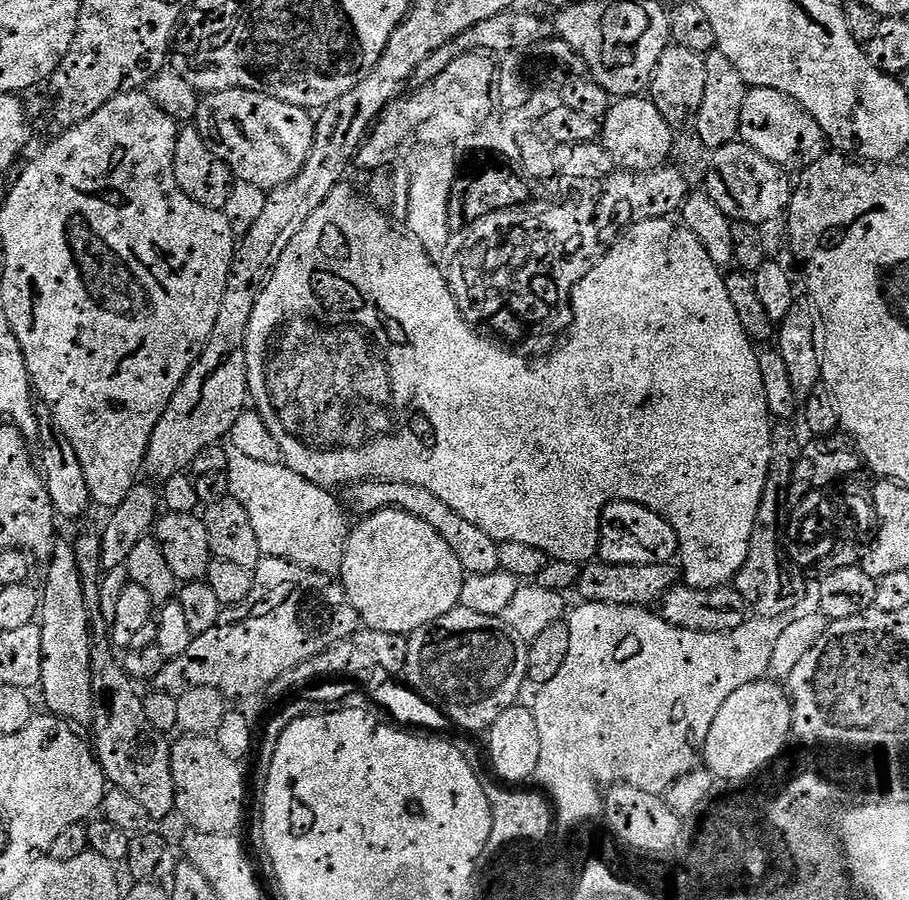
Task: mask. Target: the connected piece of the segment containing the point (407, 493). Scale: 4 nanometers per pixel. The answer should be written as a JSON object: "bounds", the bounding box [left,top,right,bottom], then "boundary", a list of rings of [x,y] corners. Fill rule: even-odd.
{"bounds":[343,480,501,576],"boundary":[[[361,480],[359,484],[347,485],[343,492],[343,507],[349,513],[352,511],[356,518],[373,516],[375,512],[381,512],[387,508],[399,508],[401,512],[426,522],[426,526],[434,526],[434,530],[438,530],[438,534],[448,543],[450,550],[454,550],[458,562],[464,567],[467,575],[477,576],[501,571],[501,545],[497,541],[491,540],[486,534],[482,534],[482,530],[478,530],[478,526],[466,522],[462,518],[462,514],[454,514],[454,510],[450,510],[450,506],[446,506],[446,502],[434,498],[434,494],[430,494],[430,490],[422,490],[422,486],[410,486],[393,480]]]}

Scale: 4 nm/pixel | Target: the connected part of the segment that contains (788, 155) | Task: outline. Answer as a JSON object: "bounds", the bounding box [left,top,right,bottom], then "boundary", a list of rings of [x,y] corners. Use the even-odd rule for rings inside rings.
{"bounds":[739,87,826,170],"boundary":[[[749,87],[739,101],[739,139],[785,170],[809,168],[826,154],[824,131],[806,109],[778,90]],[[825,144],[825,148],[824,148]]]}

